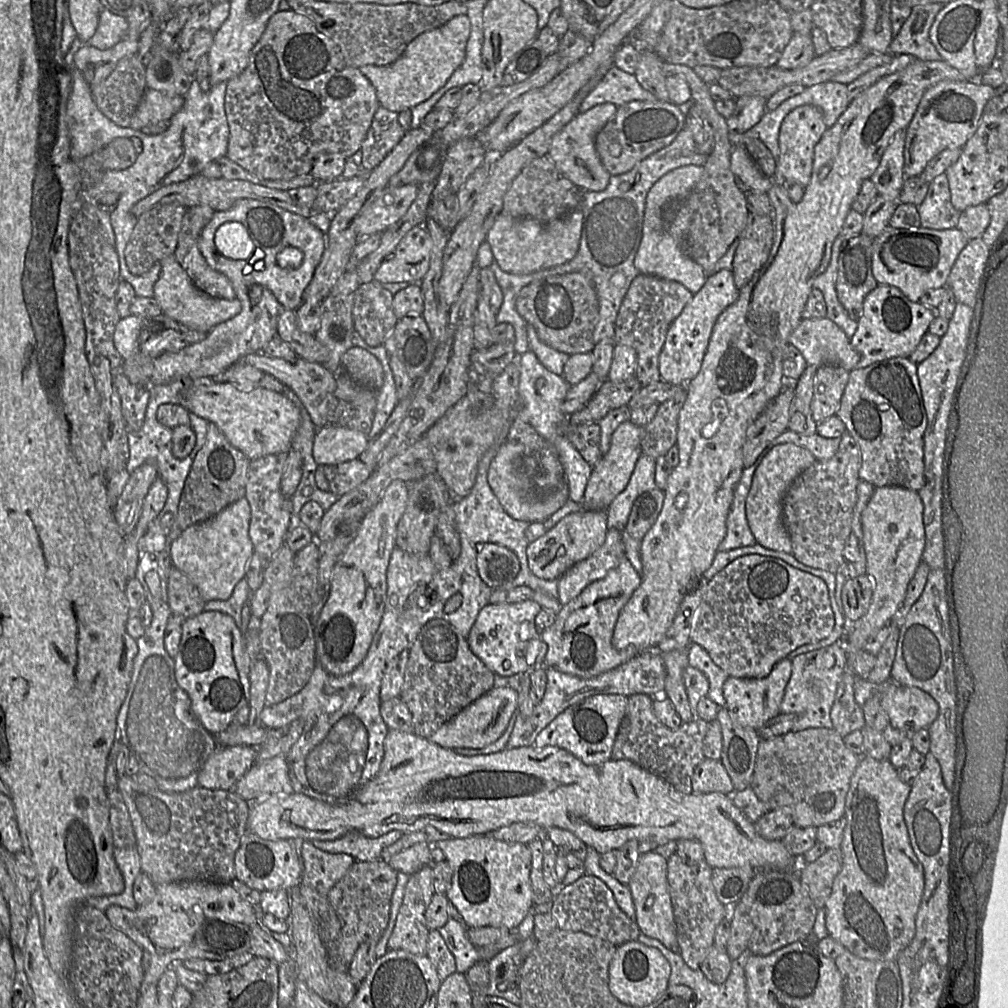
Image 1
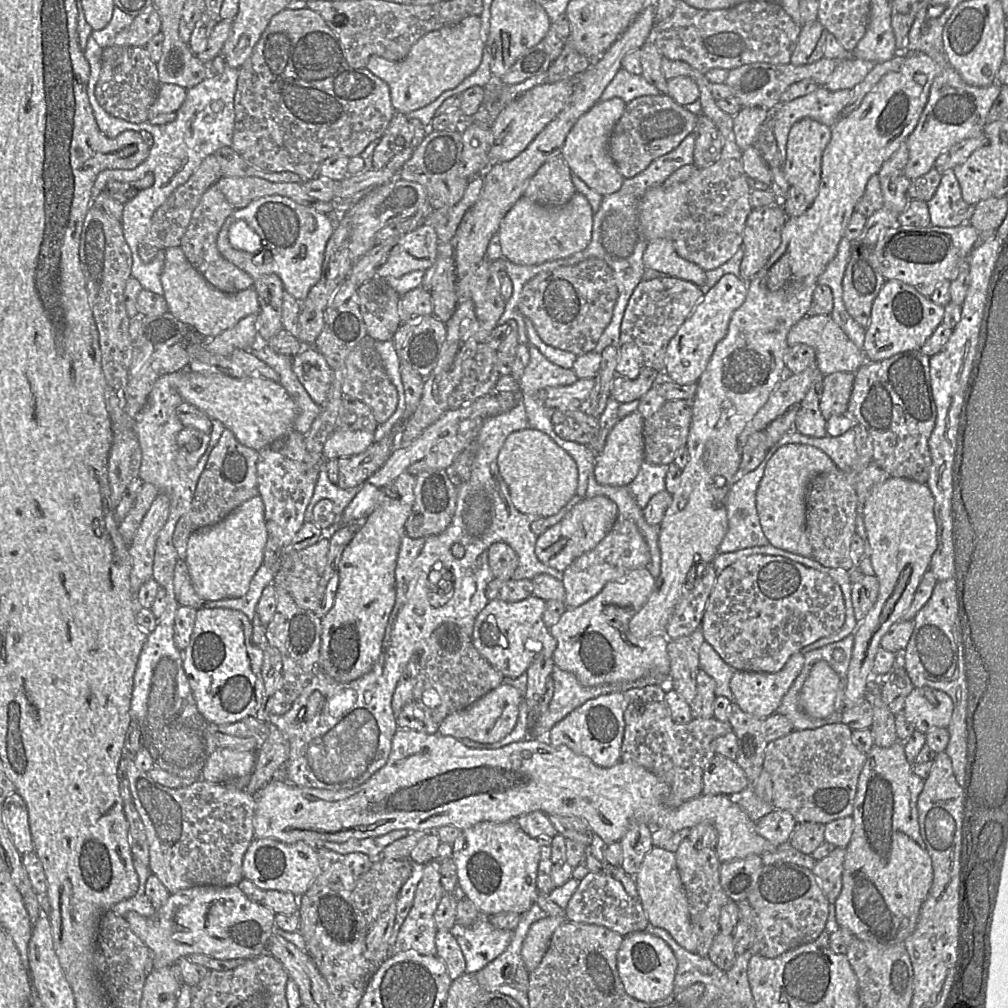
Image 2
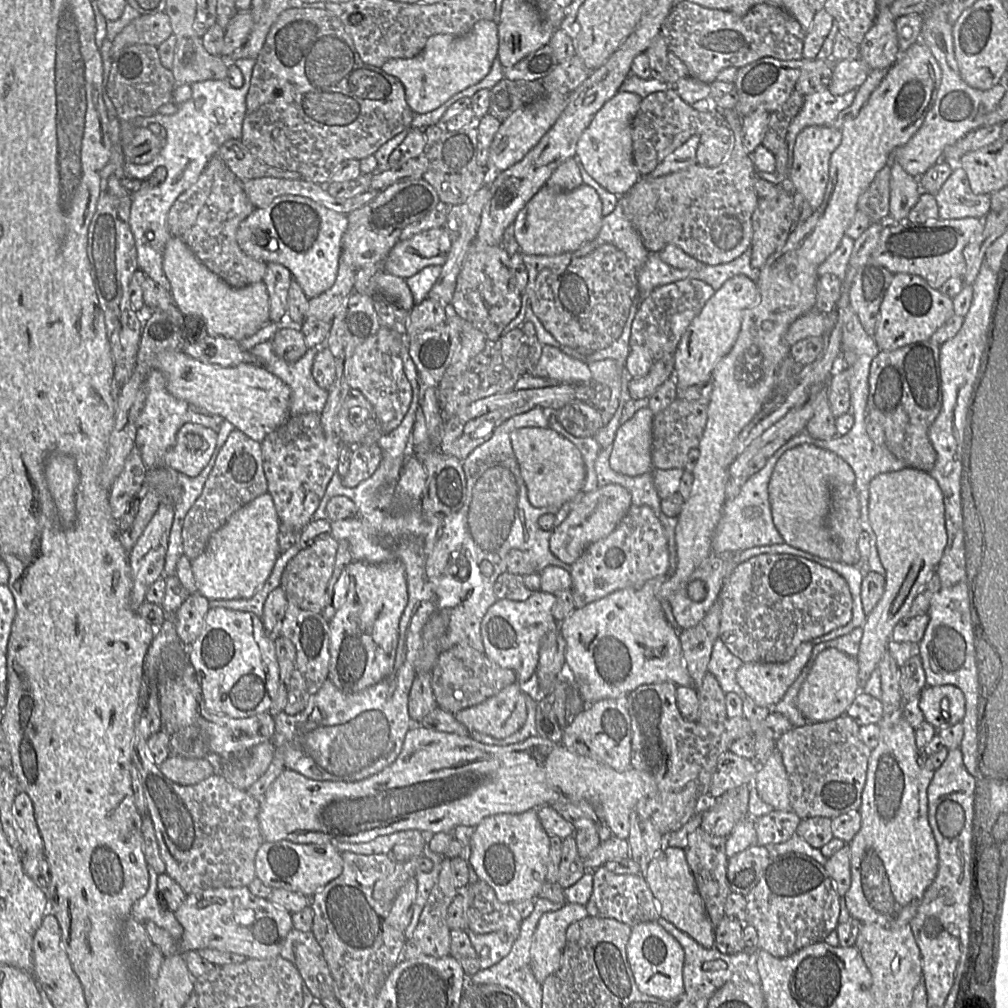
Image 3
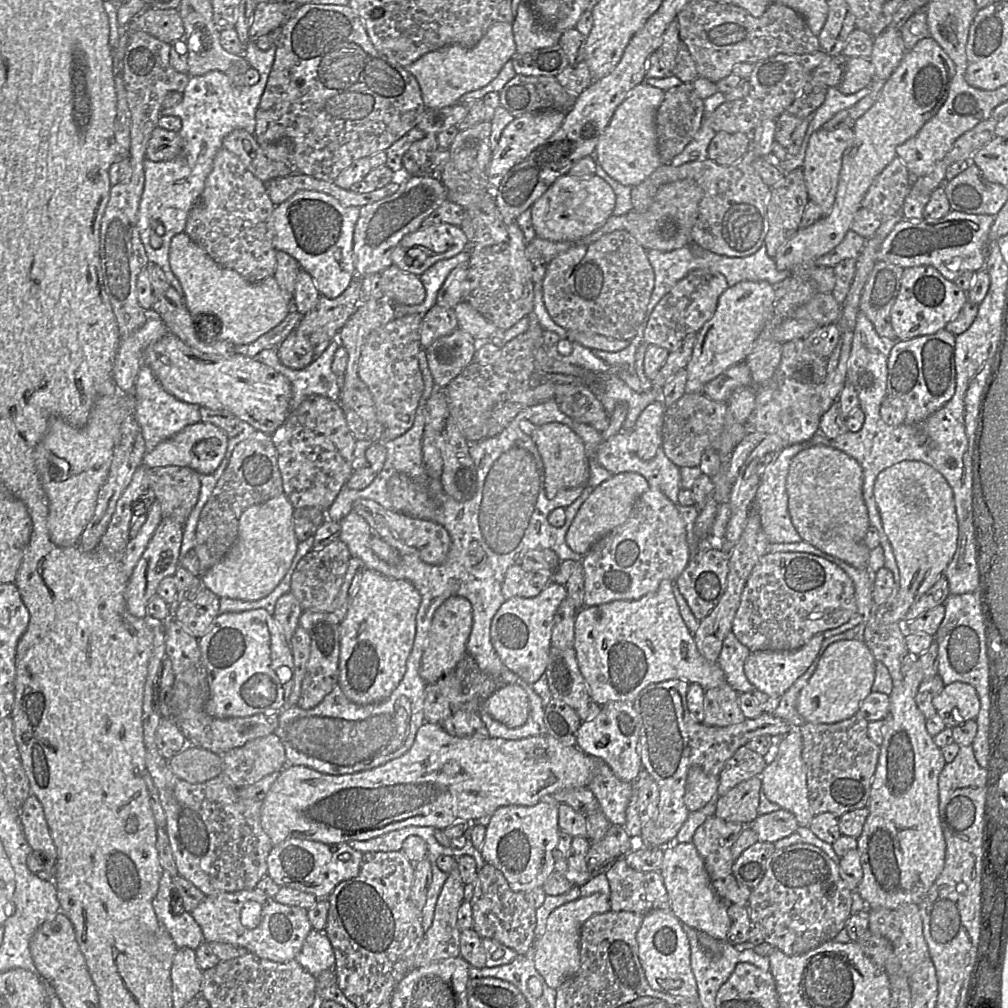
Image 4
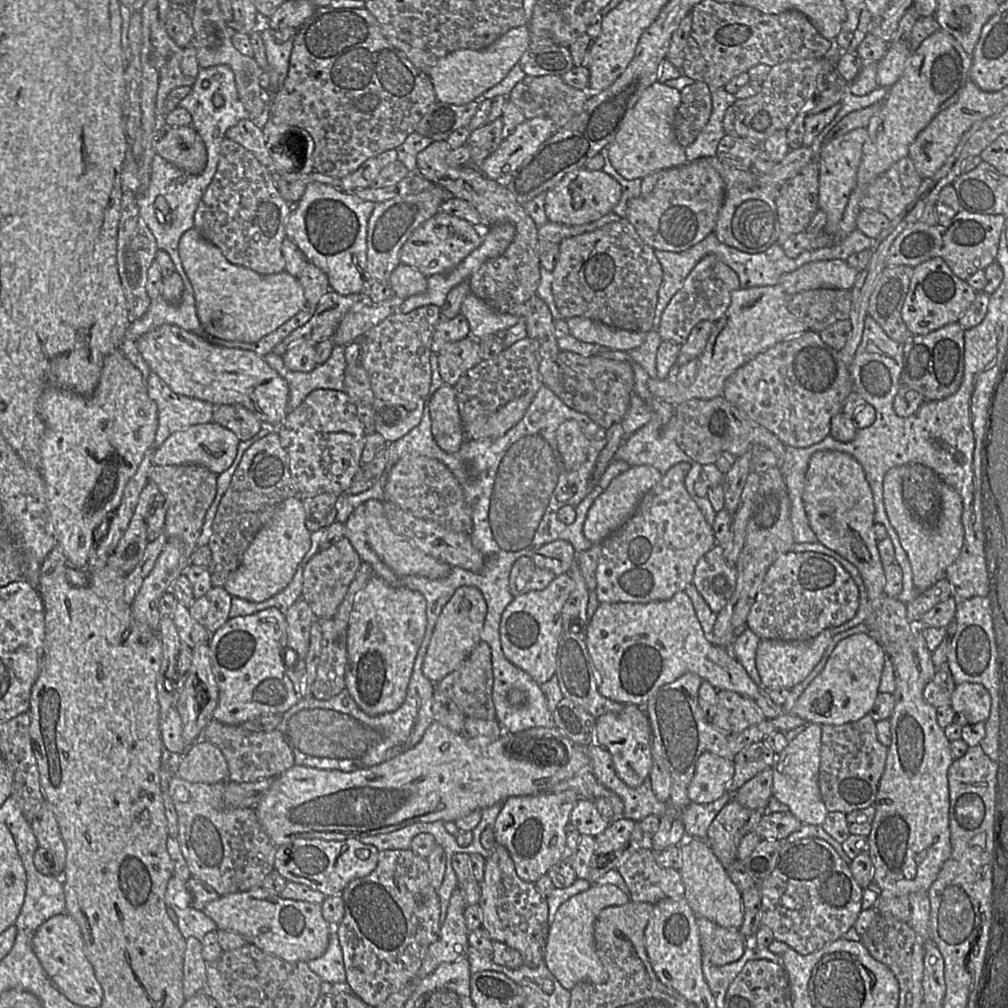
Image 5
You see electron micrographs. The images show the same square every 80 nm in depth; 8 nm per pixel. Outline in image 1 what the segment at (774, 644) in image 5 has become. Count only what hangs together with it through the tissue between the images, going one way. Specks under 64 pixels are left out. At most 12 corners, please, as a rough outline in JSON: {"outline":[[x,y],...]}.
{"outline":[[792,660],[763,678],[729,676],[725,707],[742,726],[759,730],[780,713]]}

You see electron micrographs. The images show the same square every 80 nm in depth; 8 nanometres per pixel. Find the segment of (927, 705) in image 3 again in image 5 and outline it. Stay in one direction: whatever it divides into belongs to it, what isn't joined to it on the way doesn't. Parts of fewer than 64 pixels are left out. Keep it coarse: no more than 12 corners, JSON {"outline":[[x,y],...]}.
{"outline":[[960,683],[949,706],[954,723],[985,723],[991,695],[982,685]]}

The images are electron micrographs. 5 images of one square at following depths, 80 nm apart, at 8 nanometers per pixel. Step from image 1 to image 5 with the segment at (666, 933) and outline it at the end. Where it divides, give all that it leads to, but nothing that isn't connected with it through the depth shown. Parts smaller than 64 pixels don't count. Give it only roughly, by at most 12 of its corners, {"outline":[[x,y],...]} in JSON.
{"outline":[[710,845],[678,847],[683,898],[696,917],[743,923],[742,893]]}

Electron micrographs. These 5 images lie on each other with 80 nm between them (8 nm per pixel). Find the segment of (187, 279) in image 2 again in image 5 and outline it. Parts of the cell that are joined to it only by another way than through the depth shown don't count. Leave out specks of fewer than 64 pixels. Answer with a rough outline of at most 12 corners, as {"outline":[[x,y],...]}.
{"outline":[[178,252],[210,336],[254,343],[307,307],[297,277]]}

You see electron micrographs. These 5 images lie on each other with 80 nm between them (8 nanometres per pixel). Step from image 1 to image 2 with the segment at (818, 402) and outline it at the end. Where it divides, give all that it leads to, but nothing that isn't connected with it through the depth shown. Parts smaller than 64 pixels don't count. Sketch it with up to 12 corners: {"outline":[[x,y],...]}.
{"outline":[[854,373],[822,376],[819,409],[826,420],[846,414]]}

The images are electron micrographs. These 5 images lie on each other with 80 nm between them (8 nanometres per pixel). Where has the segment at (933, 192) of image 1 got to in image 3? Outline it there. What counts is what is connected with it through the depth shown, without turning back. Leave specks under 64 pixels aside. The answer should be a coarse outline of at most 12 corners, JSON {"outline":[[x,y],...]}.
{"outline":[[957,166],[935,194],[939,219],[984,219],[990,194],[974,194]]}

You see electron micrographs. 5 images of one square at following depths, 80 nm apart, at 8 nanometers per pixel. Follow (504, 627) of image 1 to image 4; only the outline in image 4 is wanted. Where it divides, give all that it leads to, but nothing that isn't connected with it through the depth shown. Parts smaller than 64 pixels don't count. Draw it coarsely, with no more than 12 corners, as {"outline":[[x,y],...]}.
{"outline":[[566,586],[506,599],[490,627],[505,667],[532,685],[551,658]]}

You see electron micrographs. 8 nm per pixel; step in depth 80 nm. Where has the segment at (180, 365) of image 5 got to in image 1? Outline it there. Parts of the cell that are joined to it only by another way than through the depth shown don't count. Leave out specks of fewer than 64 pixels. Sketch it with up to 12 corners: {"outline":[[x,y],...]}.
{"outline":[[201,381],[184,406],[250,461],[287,454],[300,411],[284,394]]}

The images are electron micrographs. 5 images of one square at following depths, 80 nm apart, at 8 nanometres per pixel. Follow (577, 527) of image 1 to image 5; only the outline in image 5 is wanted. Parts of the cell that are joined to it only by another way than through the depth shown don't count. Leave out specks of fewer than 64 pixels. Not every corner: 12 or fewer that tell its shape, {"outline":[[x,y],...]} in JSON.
{"outline":[[640,465],[615,477],[591,505],[592,544],[624,525],[660,480]]}

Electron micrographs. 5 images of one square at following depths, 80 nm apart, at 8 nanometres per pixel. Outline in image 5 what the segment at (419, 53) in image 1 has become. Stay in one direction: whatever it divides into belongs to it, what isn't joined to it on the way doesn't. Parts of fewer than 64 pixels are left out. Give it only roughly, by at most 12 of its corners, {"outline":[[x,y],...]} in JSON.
{"outline":[[530,29],[456,50],[428,71],[437,101],[476,101],[530,48]]}

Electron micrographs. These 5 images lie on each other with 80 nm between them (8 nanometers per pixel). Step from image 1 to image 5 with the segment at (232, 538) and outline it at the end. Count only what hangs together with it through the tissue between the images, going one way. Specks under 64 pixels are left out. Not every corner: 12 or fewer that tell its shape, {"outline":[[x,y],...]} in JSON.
{"outline":[[299,497],[283,501],[225,582],[263,602],[311,548]]}

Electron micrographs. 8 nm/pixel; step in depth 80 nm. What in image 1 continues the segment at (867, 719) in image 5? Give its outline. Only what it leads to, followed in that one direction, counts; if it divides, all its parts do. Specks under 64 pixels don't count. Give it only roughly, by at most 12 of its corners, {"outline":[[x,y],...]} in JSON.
{"outline":[[832,728],[762,739],[750,783],[797,827],[840,819],[861,757]]}

